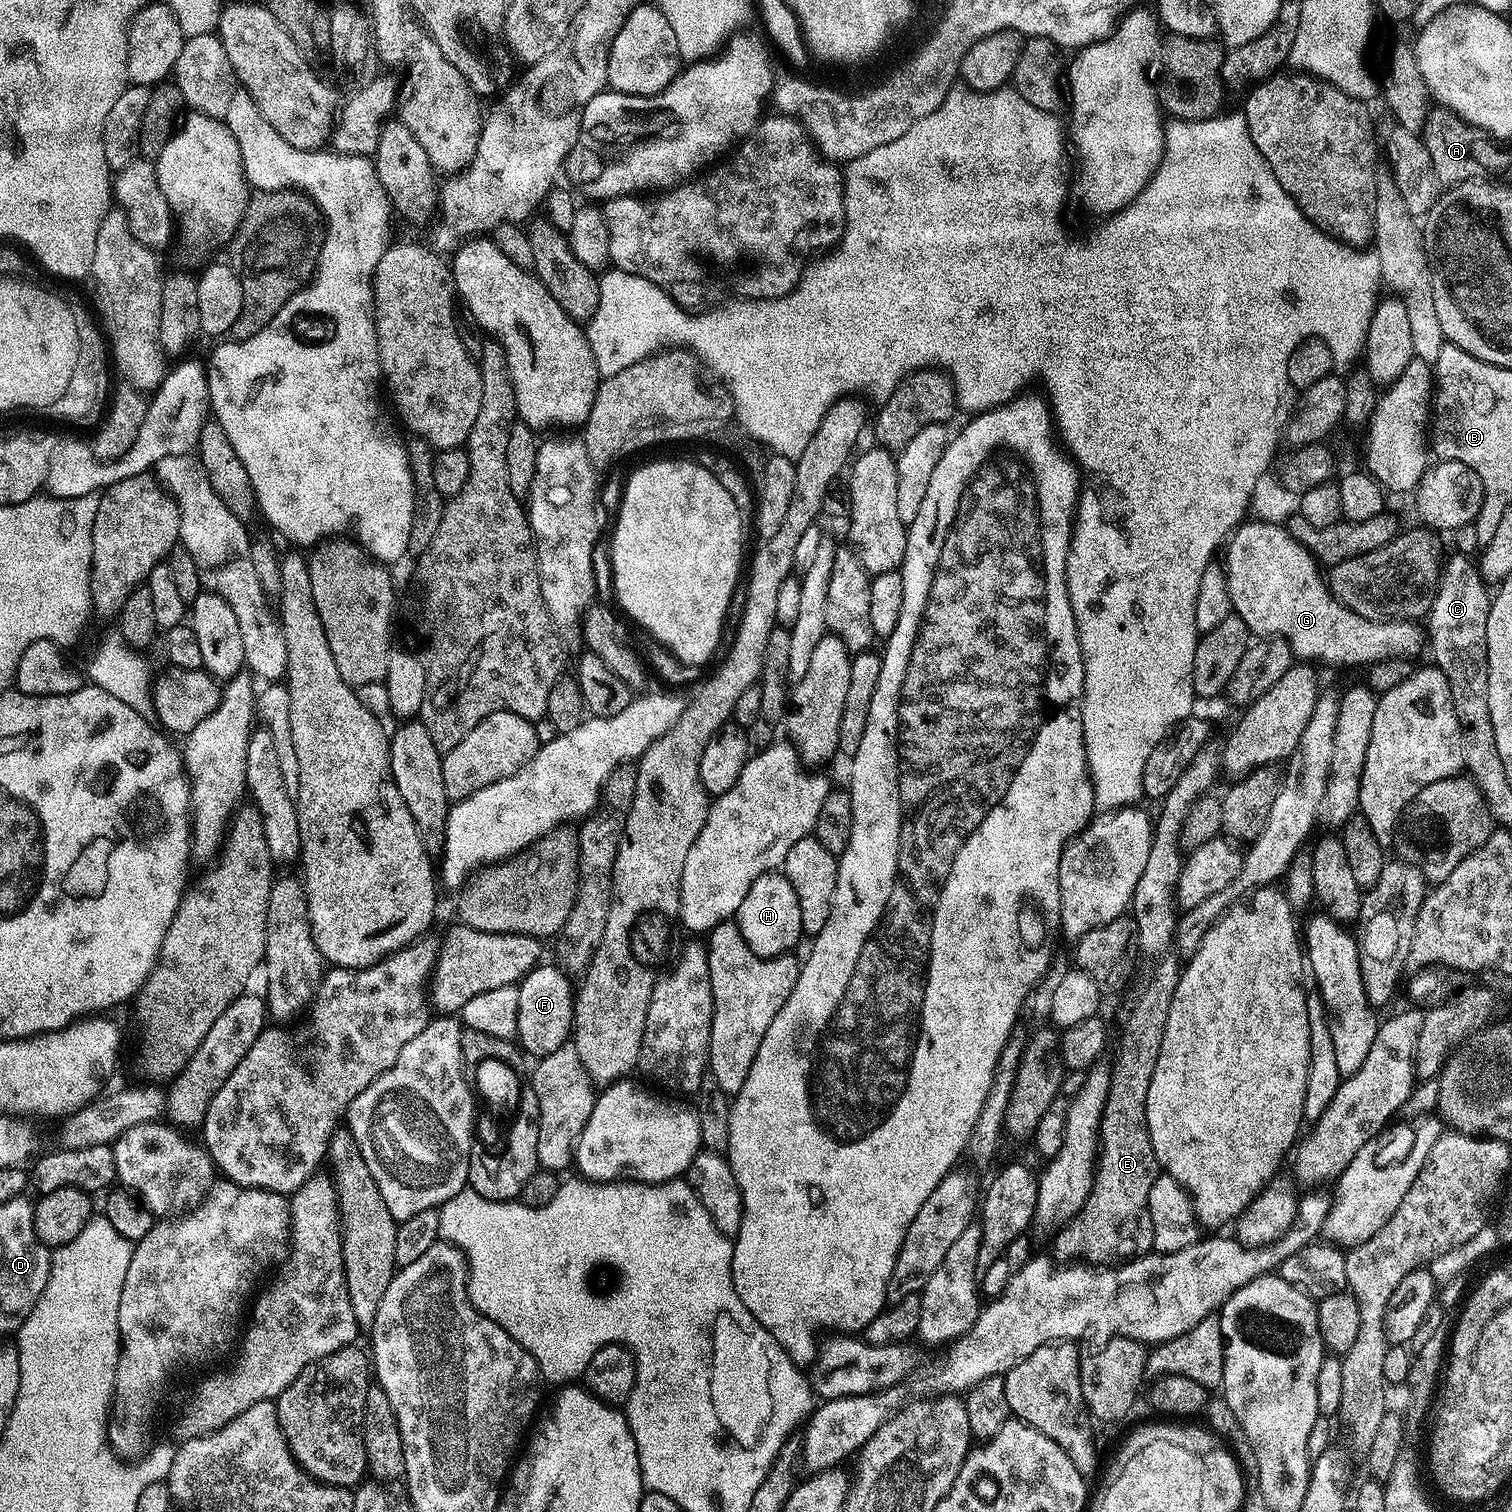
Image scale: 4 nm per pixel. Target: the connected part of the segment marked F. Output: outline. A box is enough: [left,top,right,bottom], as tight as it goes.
[515,963,574,1058]

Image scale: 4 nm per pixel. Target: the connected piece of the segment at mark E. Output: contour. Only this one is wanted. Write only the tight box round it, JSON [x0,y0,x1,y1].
[1051,746,1222,1266]

